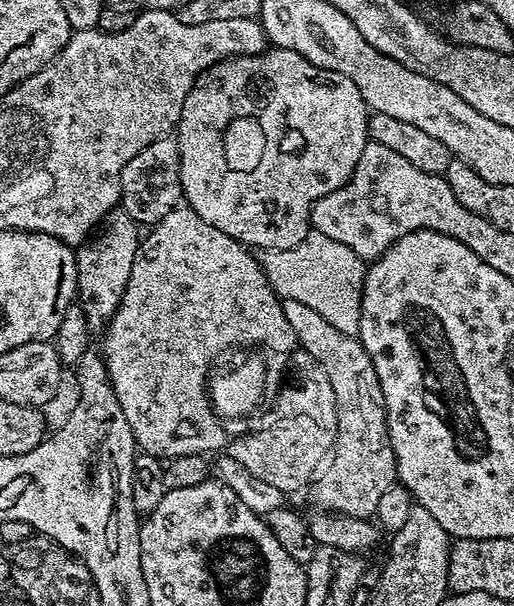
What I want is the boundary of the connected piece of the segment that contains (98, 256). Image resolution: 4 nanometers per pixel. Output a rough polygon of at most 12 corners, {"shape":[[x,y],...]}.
{"shape":[[122,207],[78,246],[77,304],[106,330],[129,287],[138,225]]}

